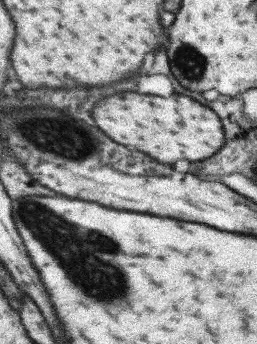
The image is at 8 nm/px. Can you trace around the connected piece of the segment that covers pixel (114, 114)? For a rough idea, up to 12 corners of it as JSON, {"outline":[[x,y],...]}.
{"outline":[[181,94],[95,102],[95,128],[173,166],[225,142],[219,116]]}

